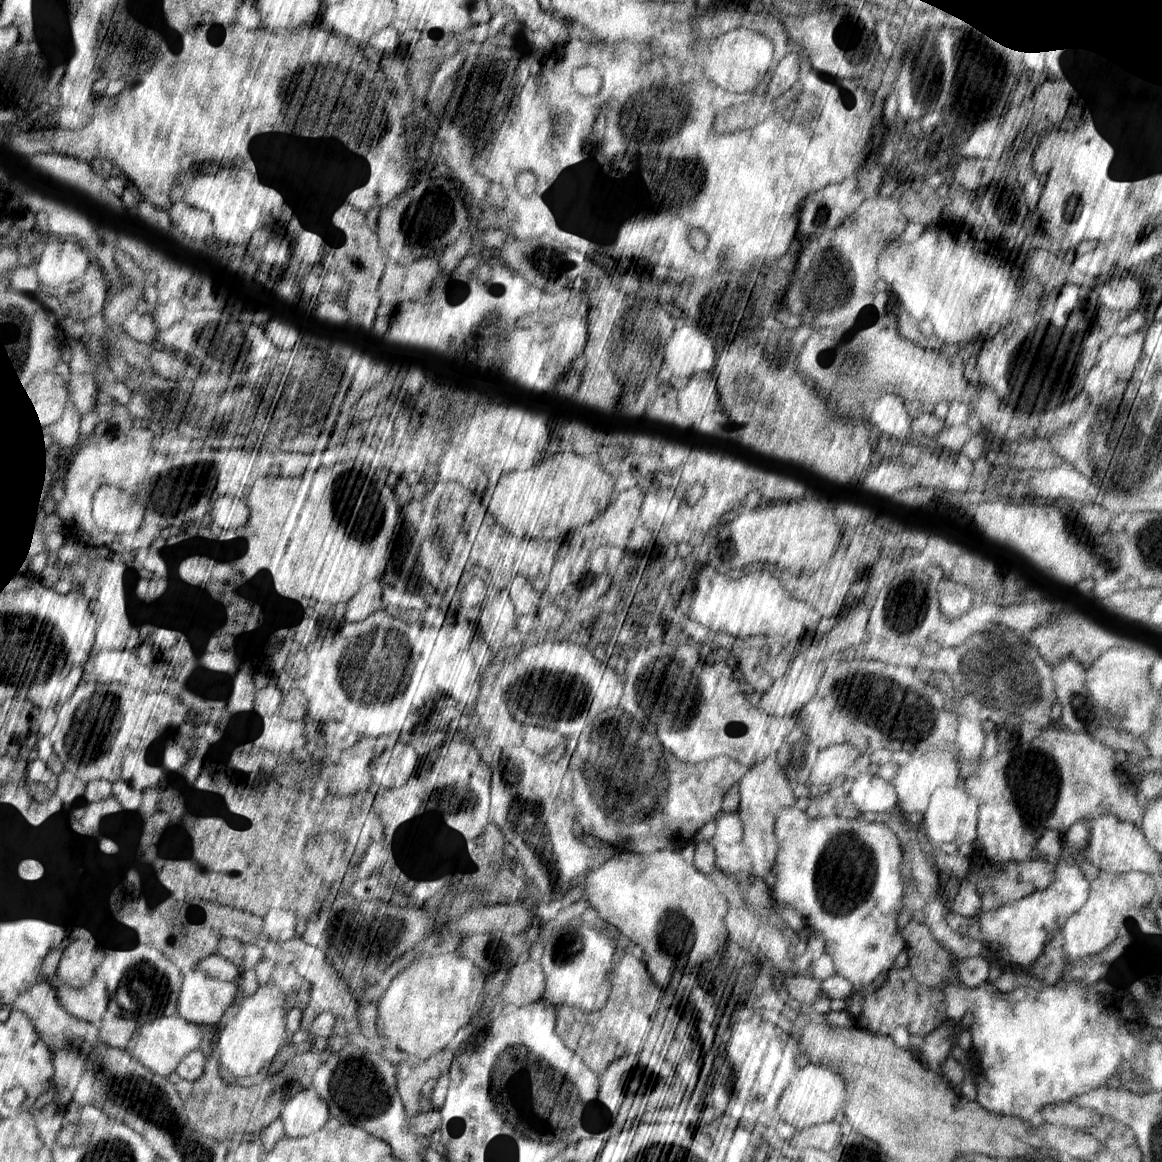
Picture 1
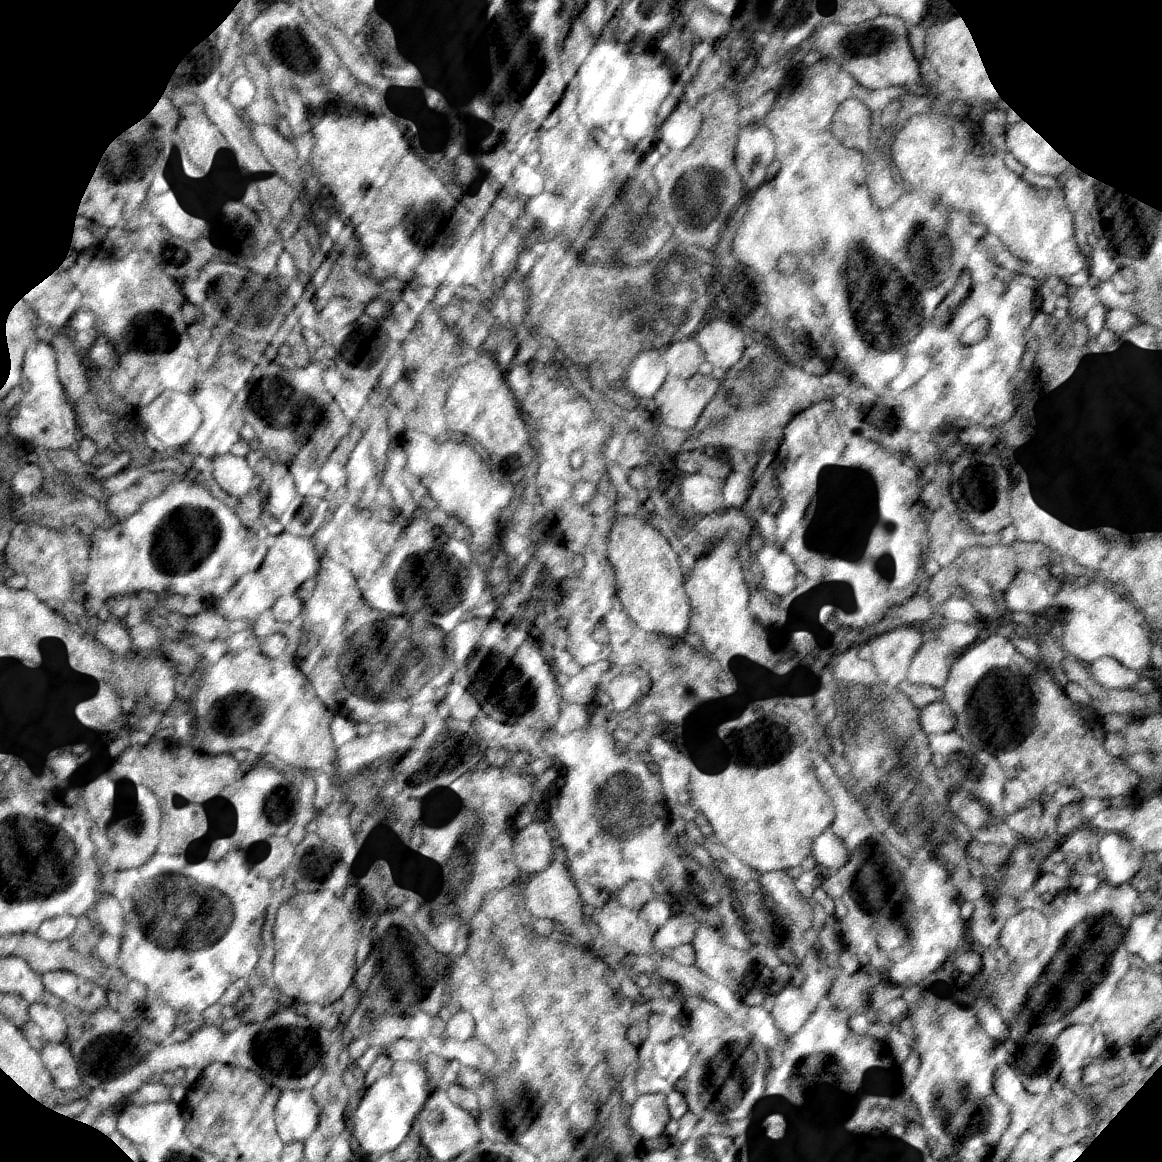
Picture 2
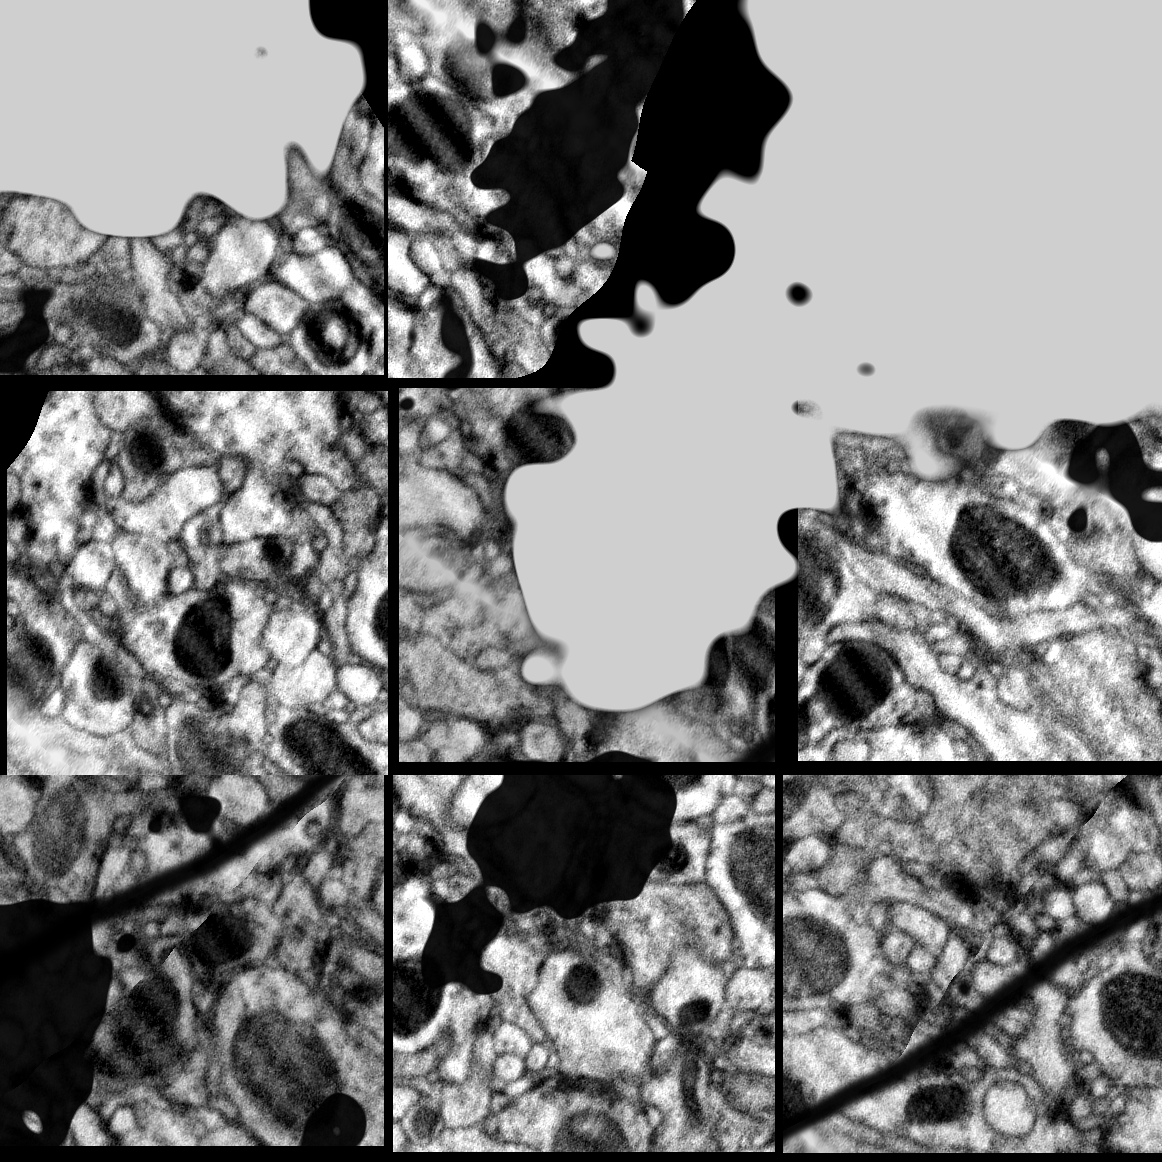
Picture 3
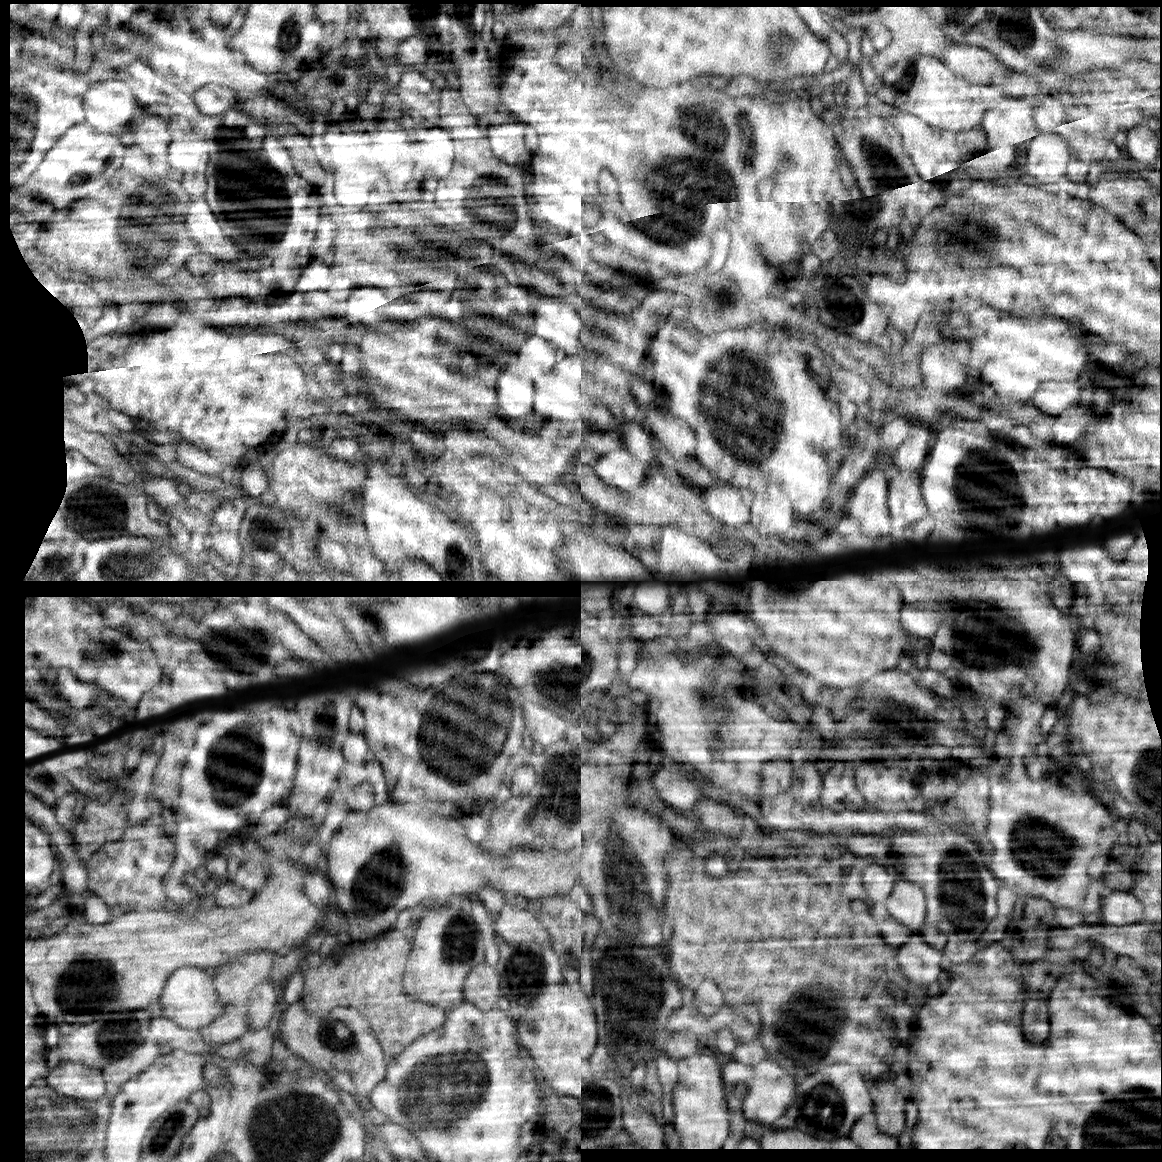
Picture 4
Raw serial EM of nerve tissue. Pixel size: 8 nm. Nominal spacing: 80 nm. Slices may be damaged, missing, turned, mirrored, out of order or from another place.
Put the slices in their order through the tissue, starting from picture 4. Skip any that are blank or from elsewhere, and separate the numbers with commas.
4, 2, 1, 3

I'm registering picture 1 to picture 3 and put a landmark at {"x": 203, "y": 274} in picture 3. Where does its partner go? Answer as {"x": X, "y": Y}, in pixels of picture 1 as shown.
{"x": 280, "y": 1003}

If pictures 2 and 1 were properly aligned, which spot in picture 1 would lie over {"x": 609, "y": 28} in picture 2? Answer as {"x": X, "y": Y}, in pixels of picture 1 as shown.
{"x": 1014, "y": 262}

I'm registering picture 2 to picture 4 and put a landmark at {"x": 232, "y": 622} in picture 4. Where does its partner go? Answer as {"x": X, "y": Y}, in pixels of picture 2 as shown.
{"x": 283, "y": 377}

